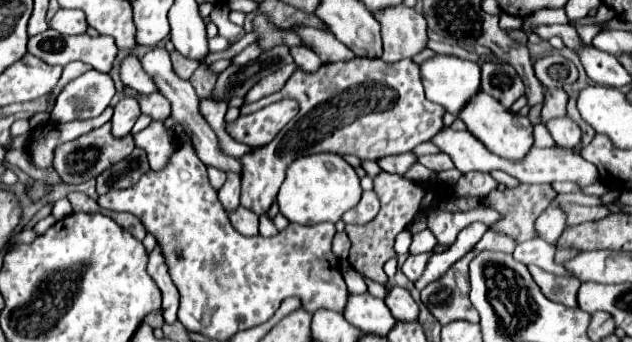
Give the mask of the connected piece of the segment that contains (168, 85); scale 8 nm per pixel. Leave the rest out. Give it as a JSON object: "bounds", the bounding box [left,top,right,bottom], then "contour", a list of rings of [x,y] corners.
{"bounds":[141,47,241,173],"contour":[[[153,47],[153,49],[149,49],[149,51],[145,53],[145,57],[141,59],[141,65],[143,65],[145,73],[149,73],[151,79],[155,81],[157,91],[169,99],[169,103],[171,103],[171,117],[185,127],[185,131],[187,131],[189,137],[193,139],[193,145],[195,145],[195,151],[197,151],[199,159],[201,159],[205,165],[213,165],[213,167],[217,167],[217,169],[221,169],[221,171],[241,173],[241,161],[235,159],[235,157],[225,155],[225,153],[219,149],[215,131],[211,129],[211,125],[205,121],[205,117],[203,117],[201,111],[199,111],[199,97],[197,97],[195,89],[191,87],[189,81],[181,79],[181,77],[173,71],[173,65],[171,65],[171,59],[169,59],[169,51],[167,51],[165,47]]]}

